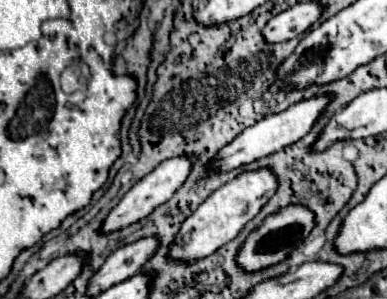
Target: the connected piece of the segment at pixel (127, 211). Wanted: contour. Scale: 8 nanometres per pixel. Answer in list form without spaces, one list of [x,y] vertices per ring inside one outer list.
[[[174,157],[174,159],[166,159],[164,163],[160,163],[152,173],[148,173],[144,179],[140,179],[122,199],[120,203],[108,213],[108,217],[104,219],[102,227],[100,227],[100,233],[102,235],[108,235],[108,233],[114,233],[114,231],[120,231],[144,217],[148,217],[158,205],[166,203],[174,193],[176,189],[184,183],[184,179],[188,177],[190,173],[190,167],[192,167],[192,161],[188,157]]]

